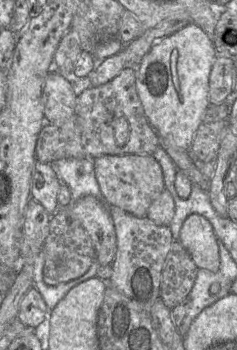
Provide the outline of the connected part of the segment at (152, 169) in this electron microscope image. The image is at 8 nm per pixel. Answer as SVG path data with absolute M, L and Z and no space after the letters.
M103 155L93 161L95 177L106 201L134 216L146 217L153 200L165 189L162 168L152 155Z

